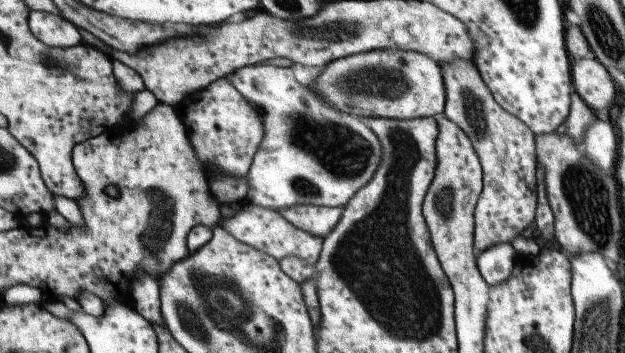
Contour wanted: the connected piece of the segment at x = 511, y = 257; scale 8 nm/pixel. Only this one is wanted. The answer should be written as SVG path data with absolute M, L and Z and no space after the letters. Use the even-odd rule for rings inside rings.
M495 243L477 256L481 274L490 286L504 283L511 276L518 257L510 243Z

